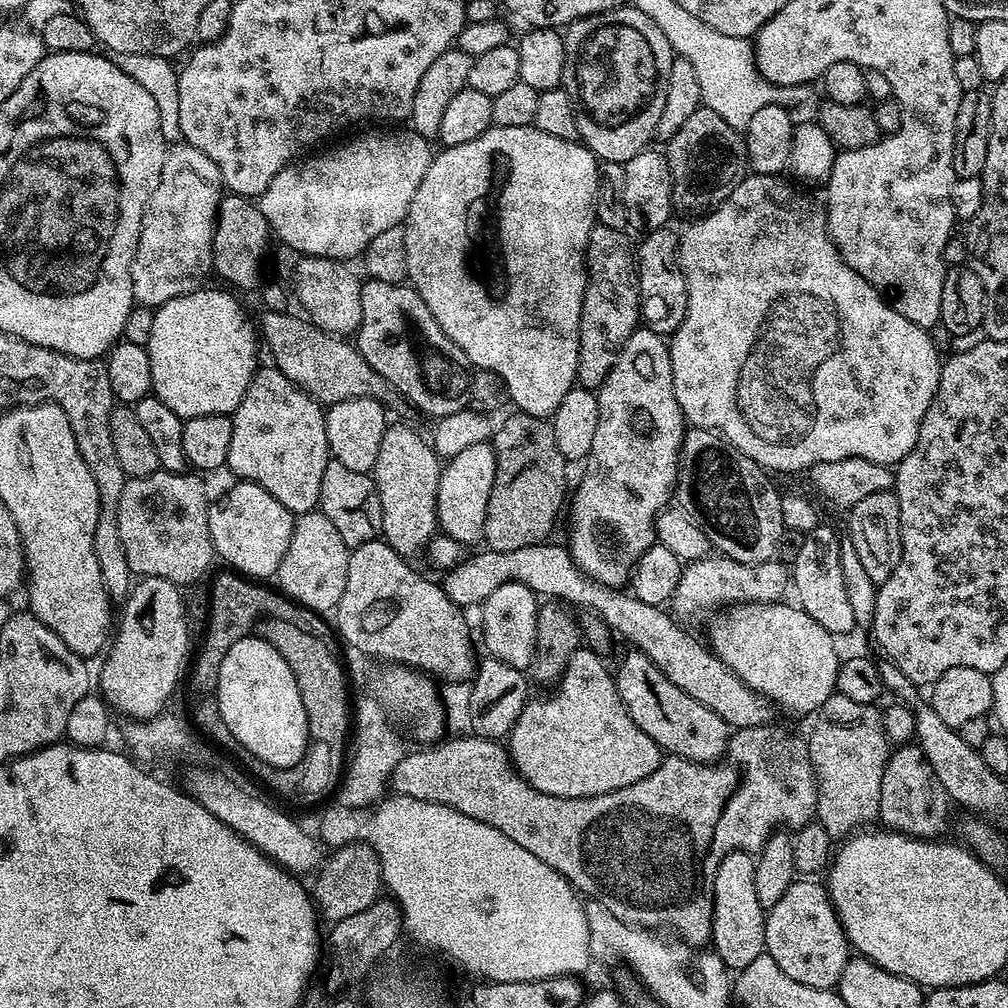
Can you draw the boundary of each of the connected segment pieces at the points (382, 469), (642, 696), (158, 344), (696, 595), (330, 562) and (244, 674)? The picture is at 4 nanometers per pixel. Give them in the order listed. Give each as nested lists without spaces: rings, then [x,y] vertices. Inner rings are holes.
[[[393,423],[382,434],[382,444],[378,446],[376,464],[372,467],[371,477],[376,482],[376,489],[382,502],[382,536],[399,556],[412,558],[415,552],[423,553],[430,538],[437,535],[436,491],[442,467],[441,457],[427,439],[418,436],[412,429],[403,428]]]
[[[635,650],[620,660],[620,665],[614,668],[616,689],[620,701],[626,706],[630,718],[642,730],[642,734],[650,734],[654,742],[669,756],[681,756],[684,760],[693,760],[699,764],[711,764],[719,761],[728,750],[730,729],[728,723],[714,710],[702,706],[695,698],[690,698],[686,690],[678,690],[670,678],[662,675],[646,658],[646,654]]]
[[[201,286],[155,309],[154,330],[146,345],[152,392],[184,420],[235,412],[258,367],[258,332],[253,321],[248,321],[231,291],[208,287]]]
[[[719,554],[687,561],[670,601],[671,611],[677,617],[692,616],[695,612],[715,613],[737,604],[775,604],[783,601],[787,597],[784,595],[790,592],[790,568],[787,563],[779,564],[778,561],[773,558],[766,562],[747,564]]]
[[[302,512],[295,517],[295,521],[290,546],[286,546],[286,554],[282,554],[282,562],[274,577],[275,583],[289,600],[321,614],[331,613],[342,598],[342,590],[346,590],[350,549],[346,542],[342,542],[342,534],[338,534],[324,512]]]
[[[249,634],[234,642],[226,658],[222,658],[222,670],[218,670],[216,693],[222,722],[226,722],[233,741],[237,745],[241,744],[247,755],[258,758],[275,768],[293,768],[304,757],[310,739],[306,722],[306,706],[302,706],[302,694],[298,690],[294,670],[286,666],[286,658],[282,658],[282,654],[278,654],[278,650],[270,642],[266,642],[258,634]]]

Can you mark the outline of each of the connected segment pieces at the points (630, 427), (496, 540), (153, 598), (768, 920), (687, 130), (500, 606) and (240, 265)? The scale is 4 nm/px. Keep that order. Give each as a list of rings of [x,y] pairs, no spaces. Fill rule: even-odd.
[[[643,326],[637,327],[636,331],[630,334],[630,338],[626,338],[626,342],[622,346],[610,374],[598,389],[598,431],[594,434],[594,446],[590,450],[586,461],[588,469],[585,470],[584,477],[580,480],[580,493],[576,496],[576,509],[572,512],[572,529],[568,532],[566,547],[568,553],[572,555],[572,560],[586,575],[611,588],[618,588],[629,583],[638,558],[656,540],[656,516],[662,509],[669,507],[674,496],[676,471],[680,461],[680,447],[684,445],[686,421],[682,410],[678,406],[678,398],[674,398],[674,374],[672,373],[672,359],[668,353],[669,347],[669,341],[654,330]]]
[[[512,411],[492,435],[495,450],[496,477],[486,506],[483,543],[489,544],[493,553],[522,550],[522,546],[543,544],[549,539],[552,527],[560,516],[564,504],[564,479],[569,465],[528,464],[528,440],[550,440],[551,423],[543,417]]]
[[[153,576],[137,579],[133,583],[122,608],[124,610],[121,614],[119,611],[118,623],[114,628],[114,639],[103,657],[105,660],[100,668],[100,676],[98,672],[98,692],[109,709],[121,708],[122,711],[129,712],[127,715],[131,719],[148,720],[167,709],[164,707],[167,706],[176,683],[179,680],[181,683],[189,659],[188,620],[184,617],[180,588],[168,580]]]
[[[815,879],[793,880],[786,894],[782,894],[780,901],[774,902],[774,906],[767,909],[764,917],[764,947],[766,954],[774,958],[774,962],[782,966],[782,971],[790,974],[790,978],[794,978],[794,982],[802,982],[802,986],[835,989],[850,958],[850,945],[832,905],[832,897],[828,895],[827,887],[823,883],[815,884],[812,880]]]
[[[703,106],[666,141],[666,155],[672,179],[672,210],[677,217],[699,218],[713,212],[750,172],[743,135]]]
[[[517,580],[506,582],[490,594],[483,604],[479,605],[480,632],[484,635],[484,648],[493,660],[506,662],[521,670],[532,667],[535,658],[535,620],[538,618],[540,604],[537,593],[530,586]]]
[[[225,195],[216,215],[216,233],[212,239],[212,266],[215,275],[220,275],[225,285],[233,284],[228,285],[233,289],[252,288],[257,283],[256,288],[261,283],[264,259],[268,256],[268,236],[270,240],[270,229],[259,203],[246,196]]]

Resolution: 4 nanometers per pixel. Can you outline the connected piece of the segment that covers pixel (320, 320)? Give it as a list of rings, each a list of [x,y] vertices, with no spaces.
[[[300,256],[290,272],[292,277],[290,288],[294,293],[295,303],[297,300],[304,307],[303,315],[313,324],[317,324],[323,332],[330,332],[341,338],[355,333],[362,322],[362,290],[360,289],[362,280],[348,268],[351,267],[343,260],[321,256]]]

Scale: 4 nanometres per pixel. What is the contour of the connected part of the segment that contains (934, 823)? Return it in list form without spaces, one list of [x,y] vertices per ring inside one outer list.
[[[909,742],[897,747],[889,755],[888,765],[882,774],[882,798],[880,799],[879,823],[885,829],[893,832],[901,832],[907,836],[916,836],[920,840],[934,840],[945,835],[948,828],[948,807],[950,801],[942,782],[938,782],[938,774],[934,774],[934,766],[926,758],[926,754],[920,749],[920,745]]]

